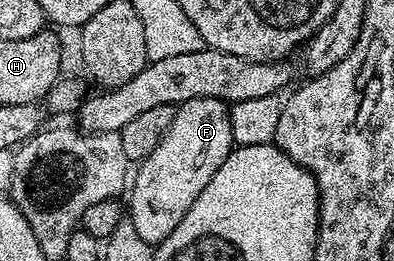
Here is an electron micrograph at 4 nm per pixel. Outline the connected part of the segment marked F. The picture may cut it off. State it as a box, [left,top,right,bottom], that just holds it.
[129,99,235,245]

